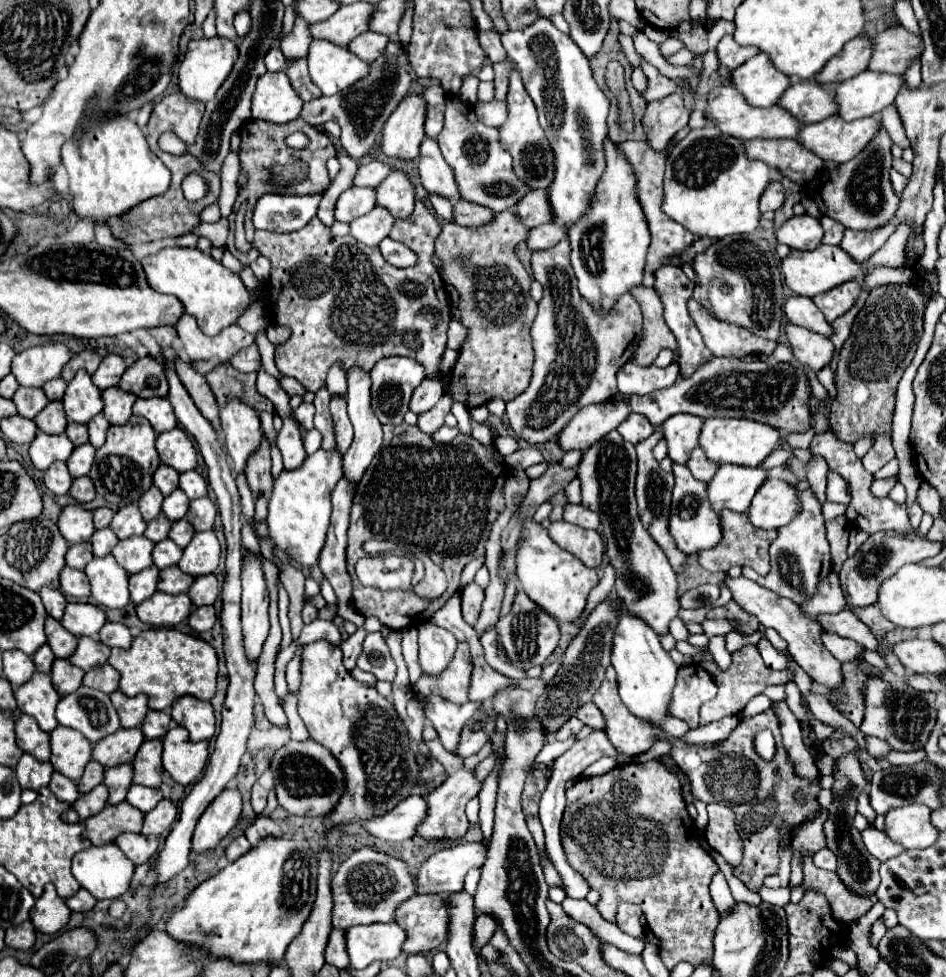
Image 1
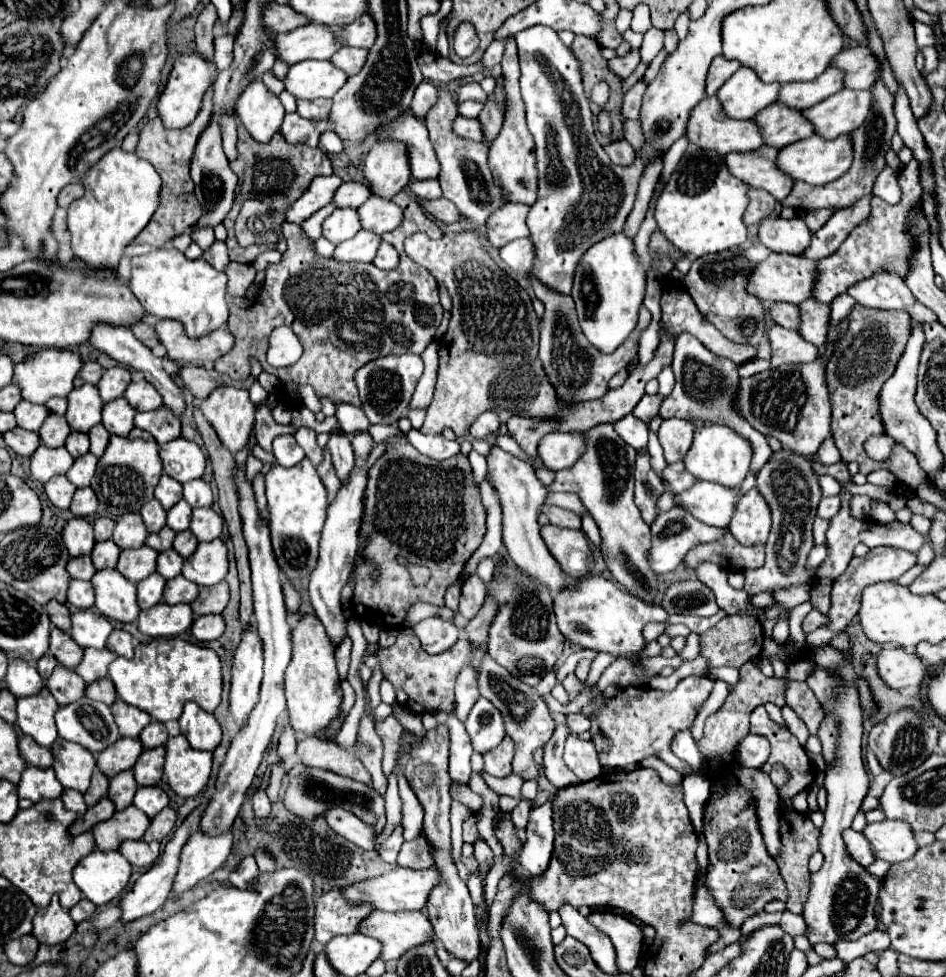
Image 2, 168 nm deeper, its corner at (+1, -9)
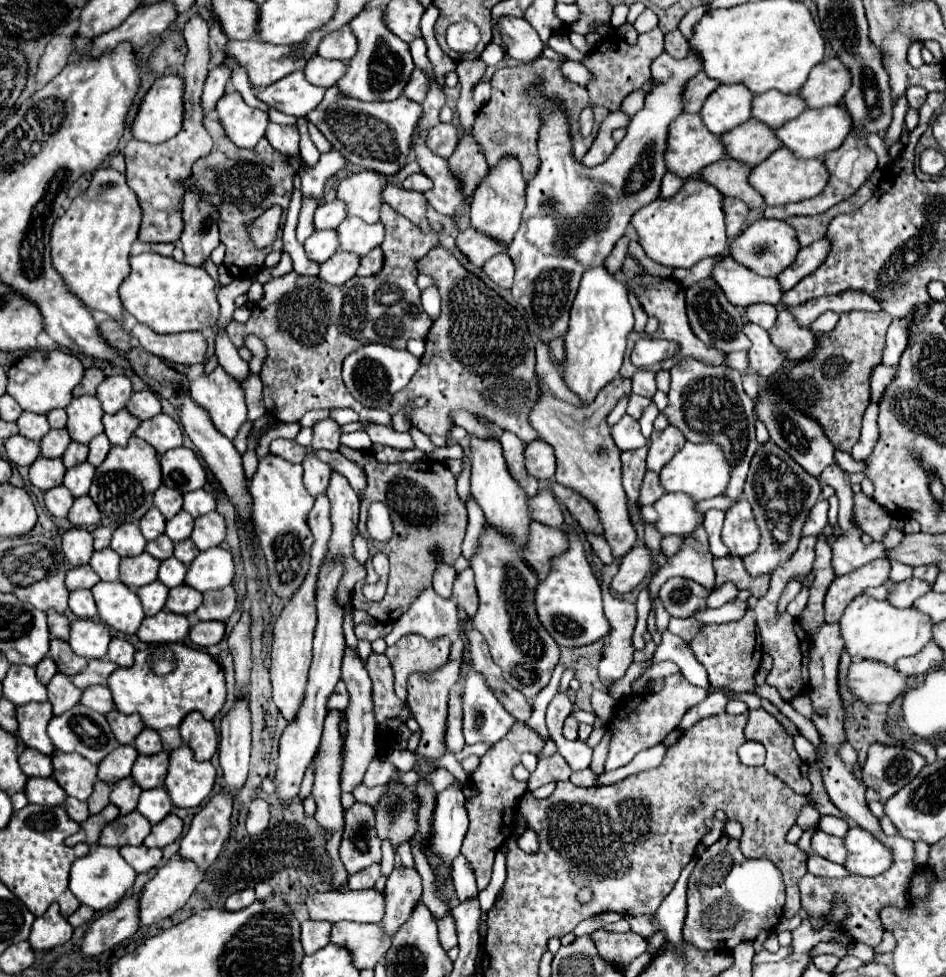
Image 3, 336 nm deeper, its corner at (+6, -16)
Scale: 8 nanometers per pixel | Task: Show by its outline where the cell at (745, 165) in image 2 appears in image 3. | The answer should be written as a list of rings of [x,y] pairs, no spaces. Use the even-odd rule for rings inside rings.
[[[727,156],[717,160],[715,164],[709,164],[701,170],[699,178],[707,184],[715,186],[723,196],[733,196],[743,200],[749,208],[759,208],[763,204],[763,198],[755,188],[747,184],[747,174],[751,168],[747,164],[741,164],[737,160],[729,160]]]

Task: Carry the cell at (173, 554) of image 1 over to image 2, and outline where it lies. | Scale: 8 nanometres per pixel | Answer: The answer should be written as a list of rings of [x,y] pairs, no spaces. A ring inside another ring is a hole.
[[[168,549],[168,551],[164,551],[164,553],[158,555],[158,567],[156,567],[156,571],[164,579],[174,579],[176,575],[180,575],[182,563],[184,563],[184,559],[174,549]]]

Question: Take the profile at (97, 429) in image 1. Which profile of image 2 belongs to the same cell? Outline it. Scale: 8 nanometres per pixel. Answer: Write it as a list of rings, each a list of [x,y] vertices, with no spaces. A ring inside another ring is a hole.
[[[96,425],[88,435],[90,435],[90,453],[94,453],[96,457],[102,457],[104,449],[108,445],[110,433],[104,429],[104,425]]]

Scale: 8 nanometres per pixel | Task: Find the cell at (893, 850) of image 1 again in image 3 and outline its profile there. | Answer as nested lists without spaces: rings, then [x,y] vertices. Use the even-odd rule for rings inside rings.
[[[819,828],[815,830],[815,834],[811,838],[811,848],[815,854],[819,854],[831,862],[837,862],[837,864],[843,864],[847,858],[847,850],[843,846],[843,840],[835,838],[831,834],[825,834]]]

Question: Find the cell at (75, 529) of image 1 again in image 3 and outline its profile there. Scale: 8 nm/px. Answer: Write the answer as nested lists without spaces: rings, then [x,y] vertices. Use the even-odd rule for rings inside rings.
[[[71,528],[63,534],[63,552],[71,566],[89,564],[91,554],[95,552],[91,532],[85,528]]]

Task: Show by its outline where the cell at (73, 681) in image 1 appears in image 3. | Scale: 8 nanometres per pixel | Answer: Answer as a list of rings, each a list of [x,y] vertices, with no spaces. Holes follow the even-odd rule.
[[[57,672],[51,682],[47,684],[49,692],[49,702],[53,704],[53,714],[63,714],[81,700],[81,690],[71,682],[69,676]]]

